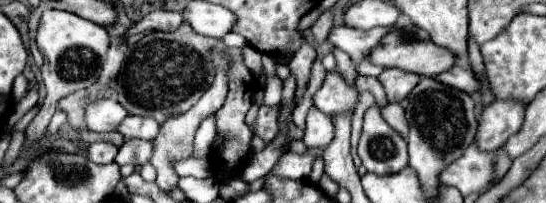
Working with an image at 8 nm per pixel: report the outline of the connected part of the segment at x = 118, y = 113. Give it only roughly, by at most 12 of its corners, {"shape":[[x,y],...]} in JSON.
{"shape":[[115,99],[87,105],[91,131],[115,131],[127,111]]}

